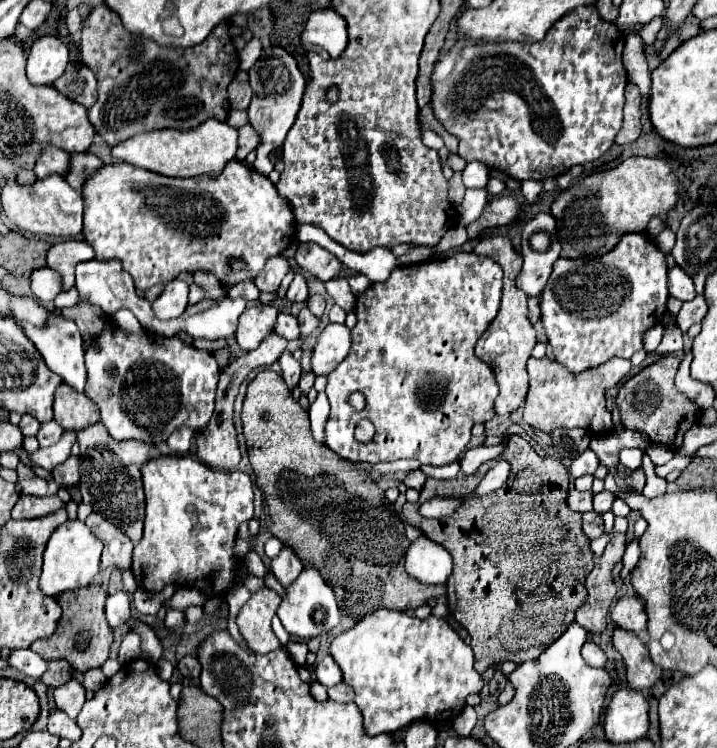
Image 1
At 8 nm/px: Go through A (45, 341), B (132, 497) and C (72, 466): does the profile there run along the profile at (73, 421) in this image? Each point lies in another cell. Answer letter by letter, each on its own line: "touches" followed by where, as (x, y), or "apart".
A: touches (73, 387)
B: touches (88, 425)
C: apart

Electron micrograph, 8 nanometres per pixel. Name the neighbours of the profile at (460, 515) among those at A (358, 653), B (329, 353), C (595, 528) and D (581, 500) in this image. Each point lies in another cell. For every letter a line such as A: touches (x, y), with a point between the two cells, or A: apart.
A: touches (473, 661)
B: apart
C: touches (582, 528)
D: touches (569, 506)

